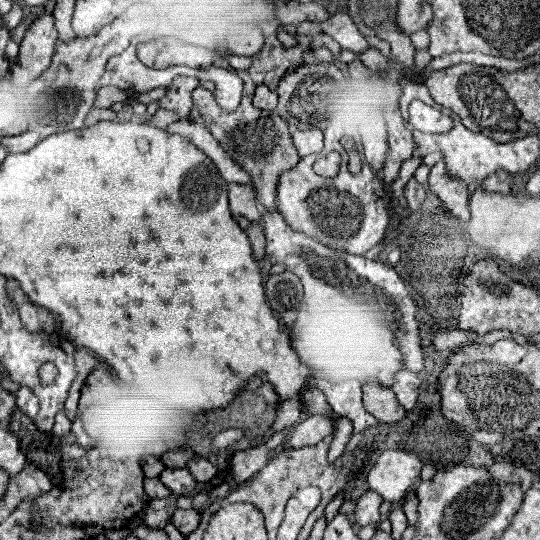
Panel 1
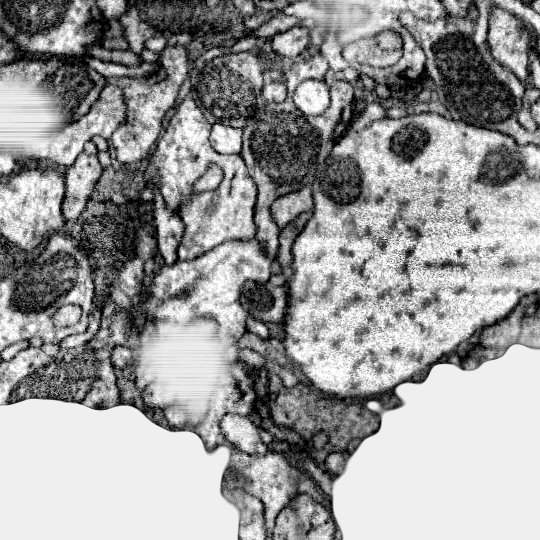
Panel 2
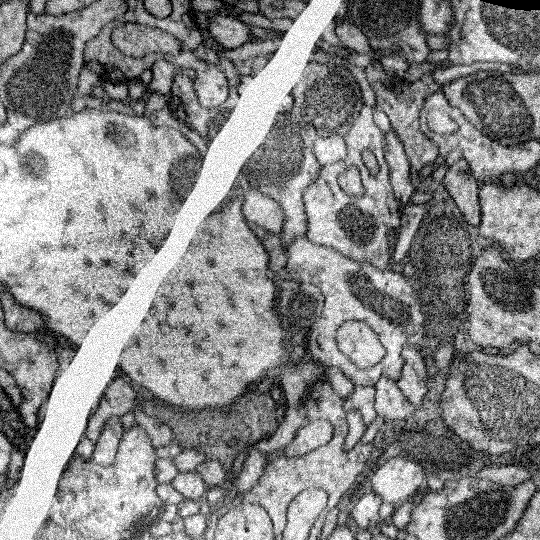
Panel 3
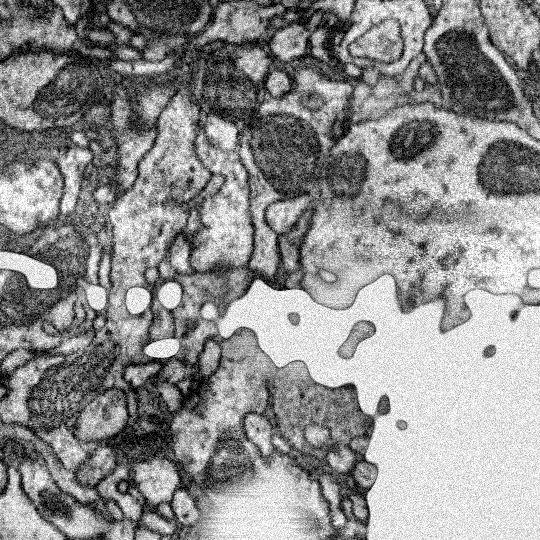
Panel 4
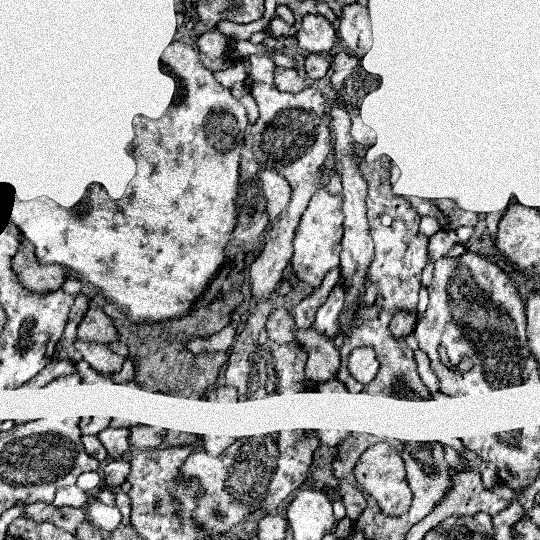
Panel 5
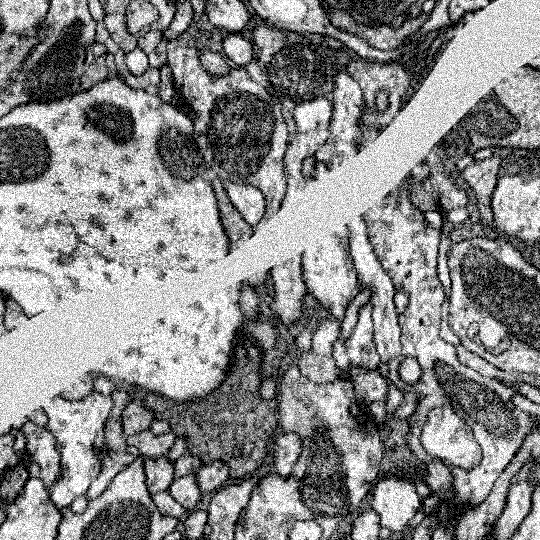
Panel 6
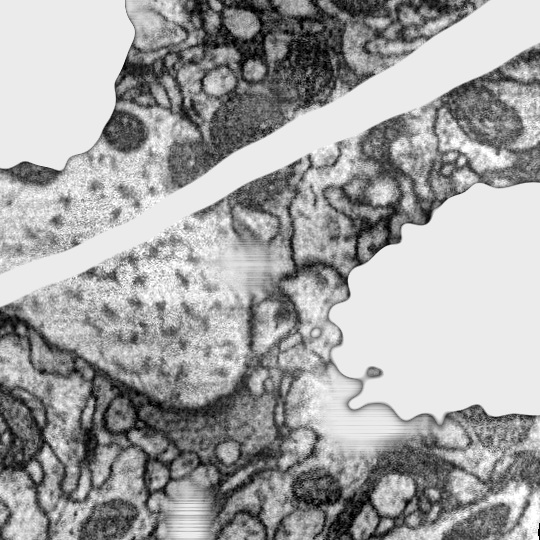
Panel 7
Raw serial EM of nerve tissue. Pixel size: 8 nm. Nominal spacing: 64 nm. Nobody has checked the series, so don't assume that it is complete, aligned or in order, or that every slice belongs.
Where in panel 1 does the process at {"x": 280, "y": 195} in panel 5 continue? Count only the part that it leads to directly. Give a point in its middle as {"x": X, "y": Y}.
{"x": 243, "y": 202}

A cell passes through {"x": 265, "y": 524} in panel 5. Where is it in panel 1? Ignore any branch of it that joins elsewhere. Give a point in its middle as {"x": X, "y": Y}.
{"x": 368, "y": 511}

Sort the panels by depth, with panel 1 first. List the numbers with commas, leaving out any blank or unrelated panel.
1, 3, 2, 7, 4, 6, 5

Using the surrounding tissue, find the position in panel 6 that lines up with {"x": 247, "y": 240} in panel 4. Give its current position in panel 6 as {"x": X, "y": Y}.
{"x": 306, "y": 260}

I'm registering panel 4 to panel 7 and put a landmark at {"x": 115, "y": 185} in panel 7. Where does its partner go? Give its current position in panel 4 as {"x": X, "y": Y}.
{"x": 420, "y": 194}

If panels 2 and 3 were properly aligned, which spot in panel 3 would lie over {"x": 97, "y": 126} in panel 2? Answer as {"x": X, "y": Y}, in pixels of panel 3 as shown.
{"x": 455, "y": 132}

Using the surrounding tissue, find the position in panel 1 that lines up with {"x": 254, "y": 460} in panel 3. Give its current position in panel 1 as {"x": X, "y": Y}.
{"x": 245, "y": 456}

